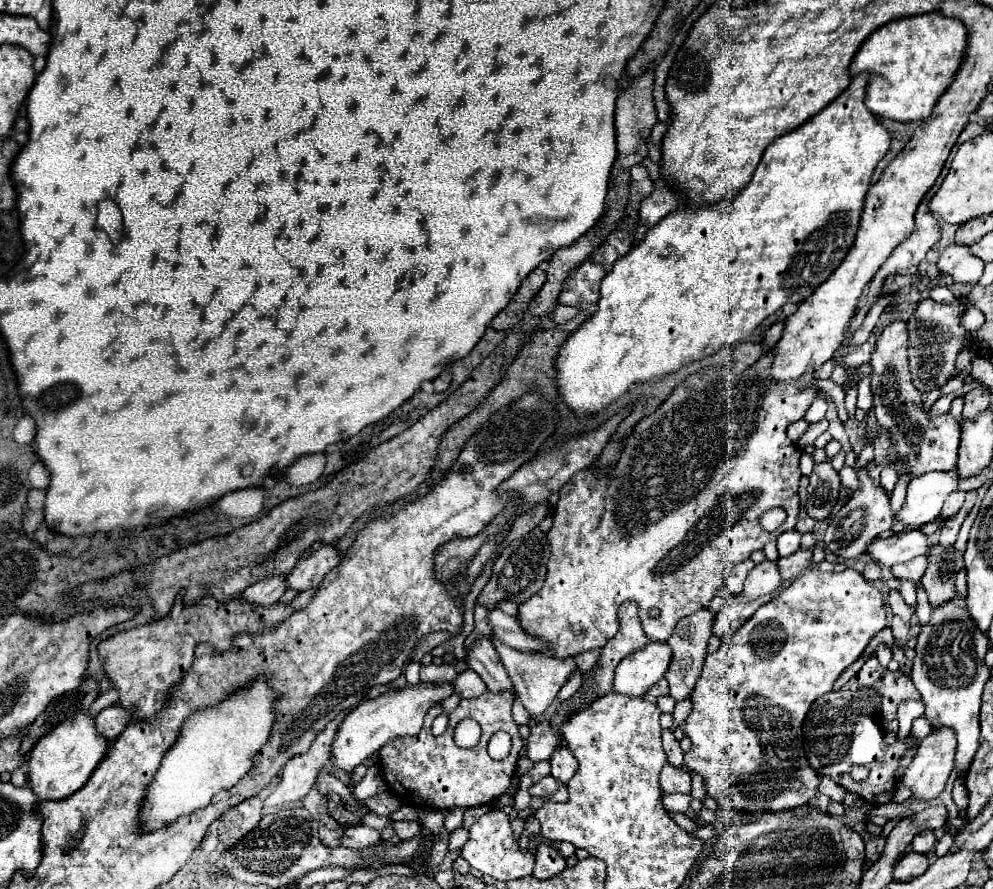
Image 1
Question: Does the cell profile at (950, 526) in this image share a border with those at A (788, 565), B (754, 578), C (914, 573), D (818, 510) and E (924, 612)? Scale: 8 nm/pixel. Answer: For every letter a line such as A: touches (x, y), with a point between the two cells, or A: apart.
A: apart
B: apart
C: apart
D: apart
E: apart

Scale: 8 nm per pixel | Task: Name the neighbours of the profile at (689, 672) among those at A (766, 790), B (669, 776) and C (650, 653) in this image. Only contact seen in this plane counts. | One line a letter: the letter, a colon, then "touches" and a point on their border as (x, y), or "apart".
A: touches (698, 676)
B: apart
C: touches (670, 657)

